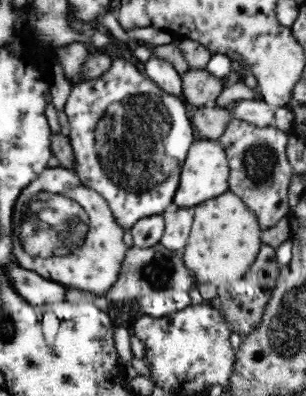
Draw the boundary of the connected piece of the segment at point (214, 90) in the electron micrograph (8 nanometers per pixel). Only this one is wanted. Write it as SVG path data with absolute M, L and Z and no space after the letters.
M188 69L181 74L182 94L190 104L204 108L226 88L227 77L220 78L212 75L207 69Z

